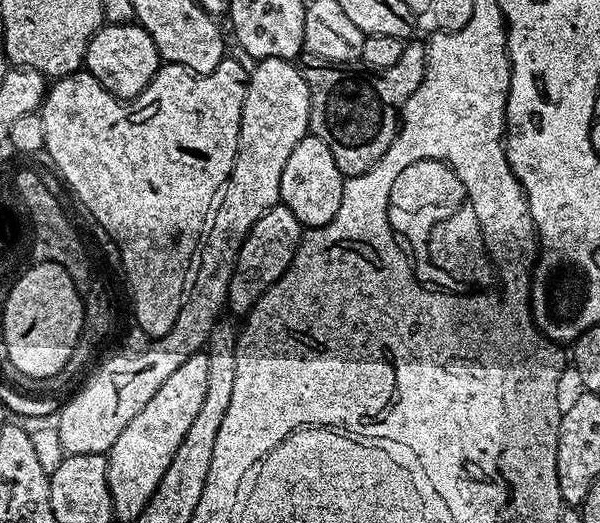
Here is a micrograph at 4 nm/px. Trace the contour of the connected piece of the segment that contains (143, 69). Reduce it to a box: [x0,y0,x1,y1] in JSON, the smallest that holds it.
[86,22,161,100]

